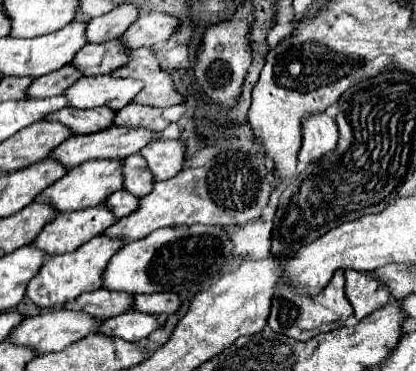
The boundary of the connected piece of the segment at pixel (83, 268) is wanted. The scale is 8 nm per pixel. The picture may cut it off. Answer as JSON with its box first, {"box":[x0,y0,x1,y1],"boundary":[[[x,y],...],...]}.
{"box":[26,234,124,308],"boundary":[[[102,234],[102,236],[96,236],[90,242],[82,244],[78,250],[74,250],[70,254],[50,256],[46,260],[44,268],[40,268],[40,272],[30,280],[26,296],[42,308],[62,308],[66,302],[76,300],[80,294],[98,290],[102,286],[104,268],[108,266],[108,260],[118,252],[120,246],[124,246],[124,240]]]}

